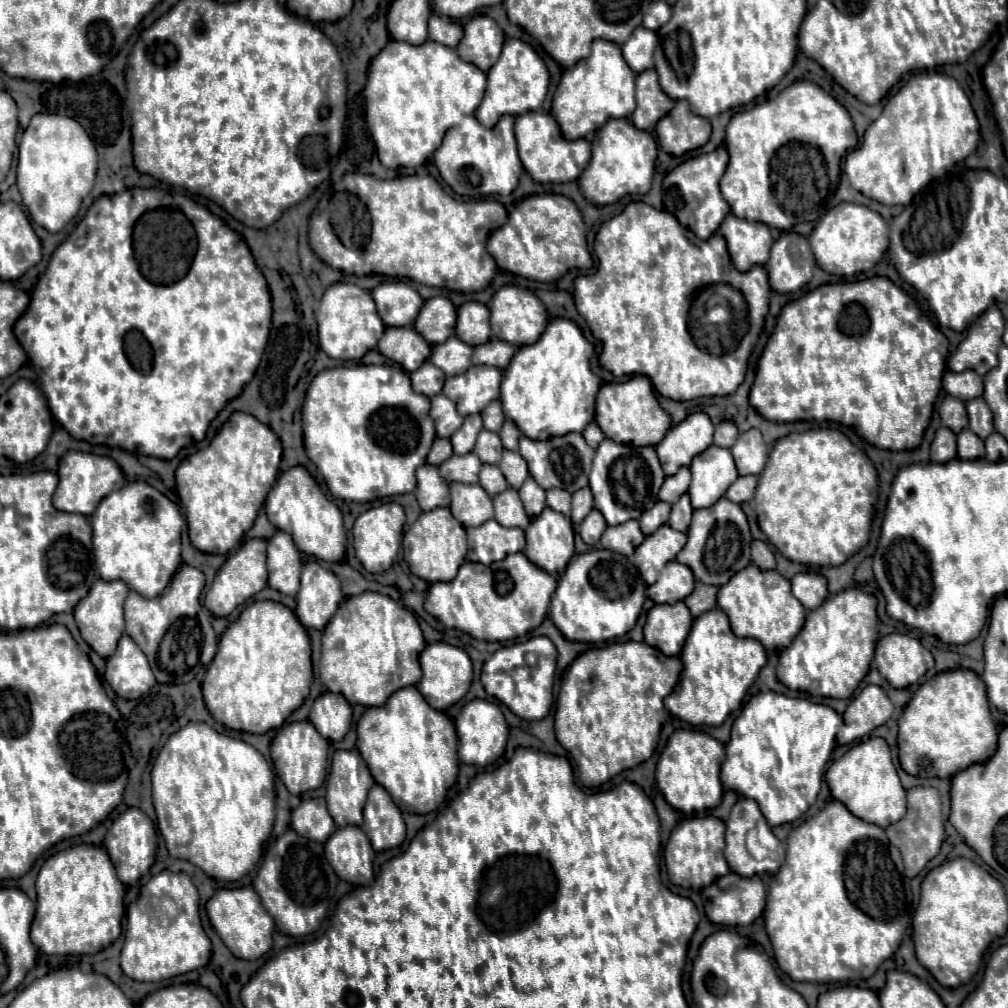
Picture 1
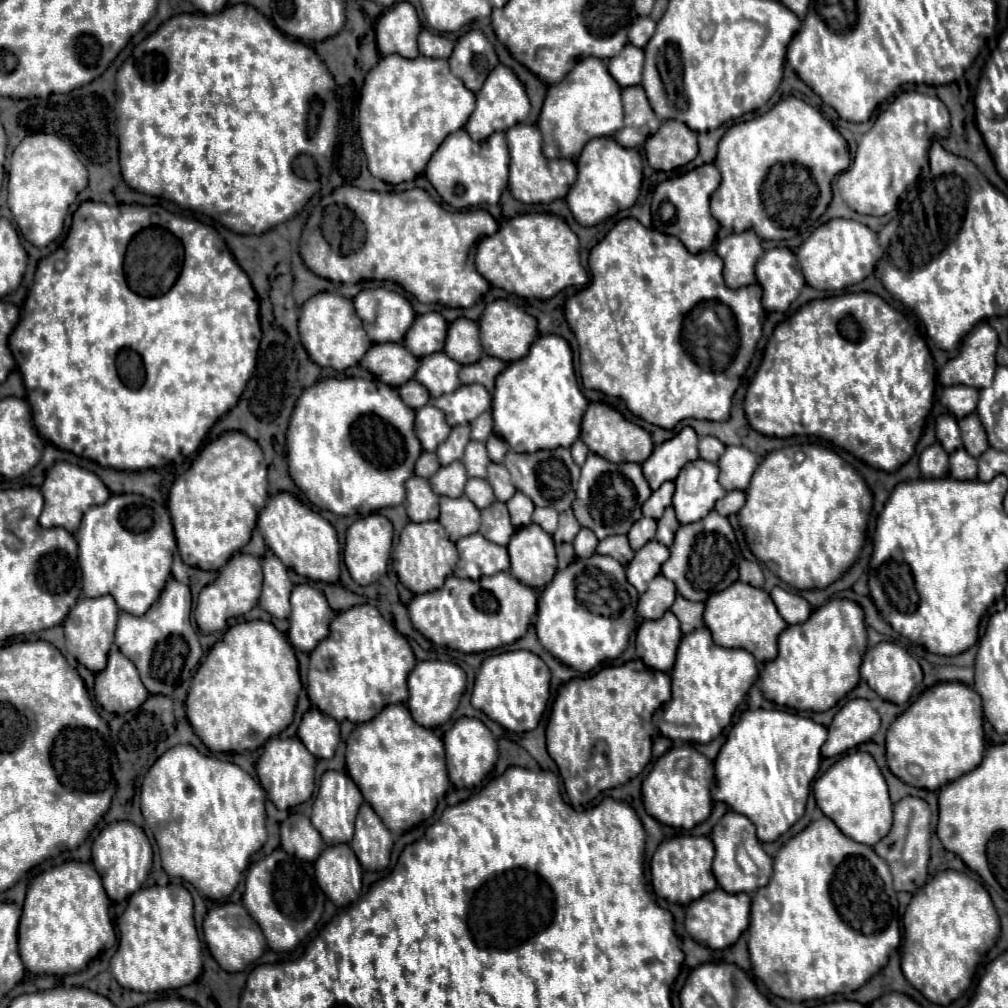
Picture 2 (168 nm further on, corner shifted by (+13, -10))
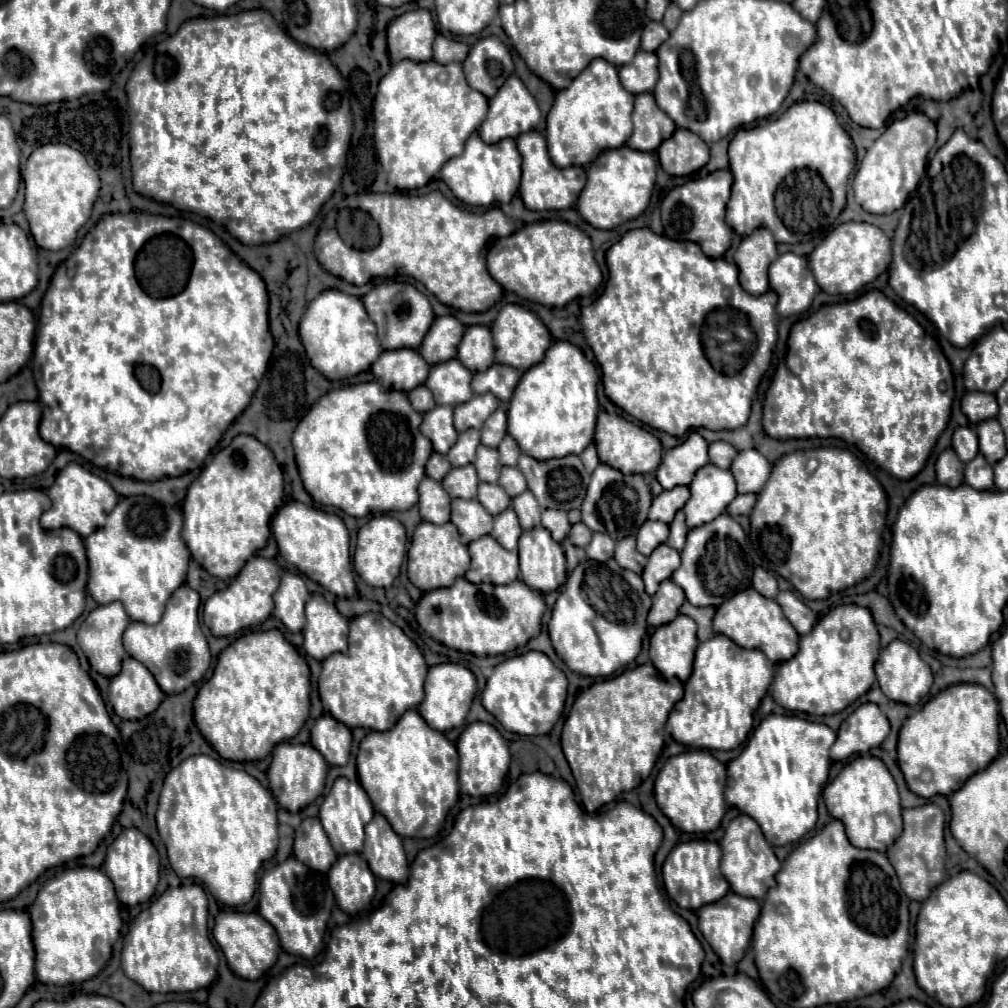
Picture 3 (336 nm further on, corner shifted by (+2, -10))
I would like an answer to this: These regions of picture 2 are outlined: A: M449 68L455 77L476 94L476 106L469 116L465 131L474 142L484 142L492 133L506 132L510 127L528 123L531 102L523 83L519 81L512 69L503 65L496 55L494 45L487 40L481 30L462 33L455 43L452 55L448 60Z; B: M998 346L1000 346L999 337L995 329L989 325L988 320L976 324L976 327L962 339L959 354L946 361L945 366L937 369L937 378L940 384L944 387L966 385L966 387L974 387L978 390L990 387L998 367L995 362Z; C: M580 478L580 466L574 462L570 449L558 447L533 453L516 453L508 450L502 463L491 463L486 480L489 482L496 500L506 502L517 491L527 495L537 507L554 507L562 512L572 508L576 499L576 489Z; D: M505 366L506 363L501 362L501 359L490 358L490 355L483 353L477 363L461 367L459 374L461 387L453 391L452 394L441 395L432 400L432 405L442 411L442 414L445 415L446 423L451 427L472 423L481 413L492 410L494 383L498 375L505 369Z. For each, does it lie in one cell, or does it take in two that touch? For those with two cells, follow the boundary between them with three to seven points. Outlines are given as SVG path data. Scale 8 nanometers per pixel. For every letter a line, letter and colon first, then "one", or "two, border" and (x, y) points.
A: two, border (500, 62), (488, 74), (479, 90), (475, 93)
B: one
C: two, border (501, 464), (508, 471), (511, 482), (517, 490)
D: two, border (461, 385), (478, 383), (491, 392)

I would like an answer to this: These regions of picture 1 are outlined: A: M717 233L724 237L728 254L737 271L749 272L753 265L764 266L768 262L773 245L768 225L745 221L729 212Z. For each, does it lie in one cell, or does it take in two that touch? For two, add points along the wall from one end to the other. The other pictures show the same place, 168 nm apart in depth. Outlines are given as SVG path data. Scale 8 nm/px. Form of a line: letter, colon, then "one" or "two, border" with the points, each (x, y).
A: one

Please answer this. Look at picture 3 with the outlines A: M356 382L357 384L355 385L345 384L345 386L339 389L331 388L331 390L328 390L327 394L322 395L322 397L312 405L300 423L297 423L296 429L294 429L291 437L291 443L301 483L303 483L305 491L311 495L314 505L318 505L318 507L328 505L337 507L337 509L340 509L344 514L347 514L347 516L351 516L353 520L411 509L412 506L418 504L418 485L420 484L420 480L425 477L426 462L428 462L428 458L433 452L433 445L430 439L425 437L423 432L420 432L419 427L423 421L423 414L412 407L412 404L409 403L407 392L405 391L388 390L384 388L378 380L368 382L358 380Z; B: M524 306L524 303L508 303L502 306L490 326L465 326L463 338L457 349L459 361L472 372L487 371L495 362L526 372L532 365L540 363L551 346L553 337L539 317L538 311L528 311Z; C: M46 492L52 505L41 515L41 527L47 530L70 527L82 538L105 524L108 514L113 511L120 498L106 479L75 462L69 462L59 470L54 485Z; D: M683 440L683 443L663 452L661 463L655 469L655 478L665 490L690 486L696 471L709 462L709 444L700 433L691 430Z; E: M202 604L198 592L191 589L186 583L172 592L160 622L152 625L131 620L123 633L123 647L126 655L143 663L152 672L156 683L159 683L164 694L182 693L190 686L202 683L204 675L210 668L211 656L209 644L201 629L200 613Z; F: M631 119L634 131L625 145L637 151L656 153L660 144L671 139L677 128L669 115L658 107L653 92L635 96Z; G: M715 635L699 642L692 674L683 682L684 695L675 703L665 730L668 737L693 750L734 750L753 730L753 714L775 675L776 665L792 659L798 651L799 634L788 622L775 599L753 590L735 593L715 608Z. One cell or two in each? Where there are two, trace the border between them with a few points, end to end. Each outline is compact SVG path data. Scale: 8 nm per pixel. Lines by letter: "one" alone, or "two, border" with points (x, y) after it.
A: one
B: two, border (489, 326), (493, 344), (495, 361)
C: one
D: one
E: one
F: one
G: two, border (715, 634), (721, 633), (745, 648), (758, 648), (775, 665)

